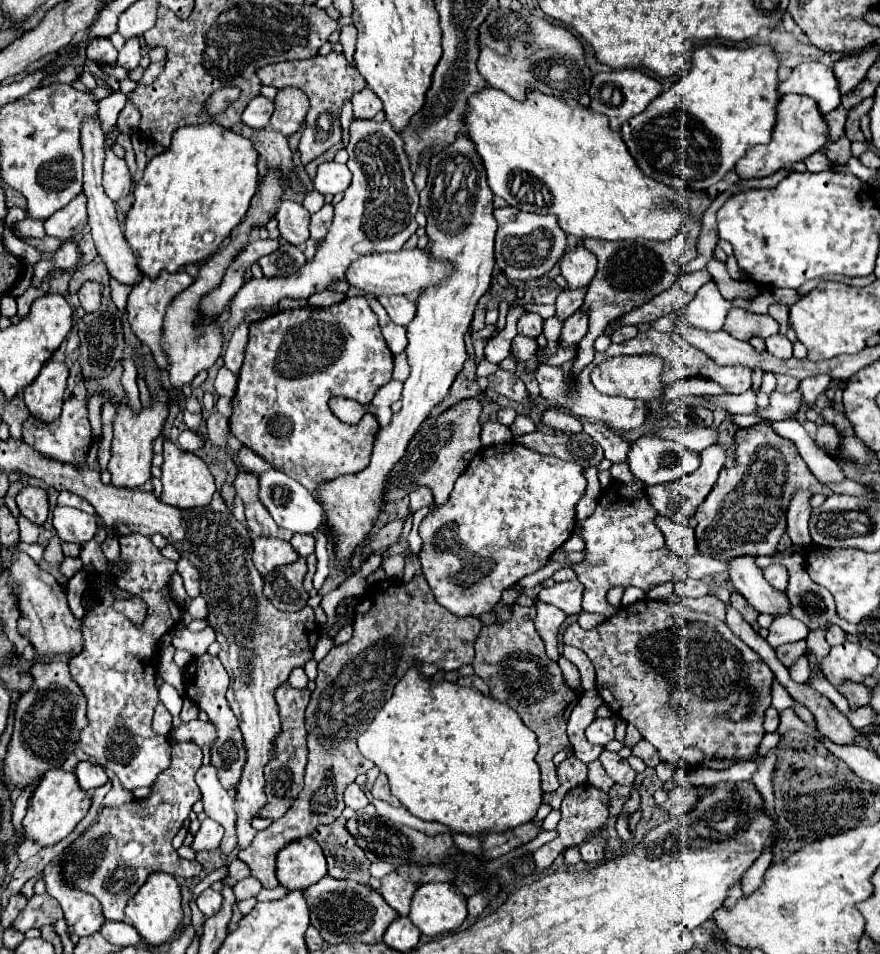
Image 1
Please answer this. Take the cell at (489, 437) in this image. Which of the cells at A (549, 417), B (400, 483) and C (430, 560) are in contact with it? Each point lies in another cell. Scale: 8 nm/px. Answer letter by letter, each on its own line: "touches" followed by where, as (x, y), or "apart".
A: apart
B: touches (479, 435)
C: touches (496, 444)

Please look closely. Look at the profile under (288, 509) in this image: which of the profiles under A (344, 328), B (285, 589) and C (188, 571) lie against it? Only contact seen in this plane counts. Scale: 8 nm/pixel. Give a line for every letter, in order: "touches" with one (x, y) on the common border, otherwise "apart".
A: touches (294, 480)
B: apart
C: apart

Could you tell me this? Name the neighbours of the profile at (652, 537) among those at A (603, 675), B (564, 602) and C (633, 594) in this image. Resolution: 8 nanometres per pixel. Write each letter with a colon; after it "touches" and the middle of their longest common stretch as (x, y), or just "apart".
A: touches (613, 614)
B: touches (583, 592)
C: touches (636, 585)

